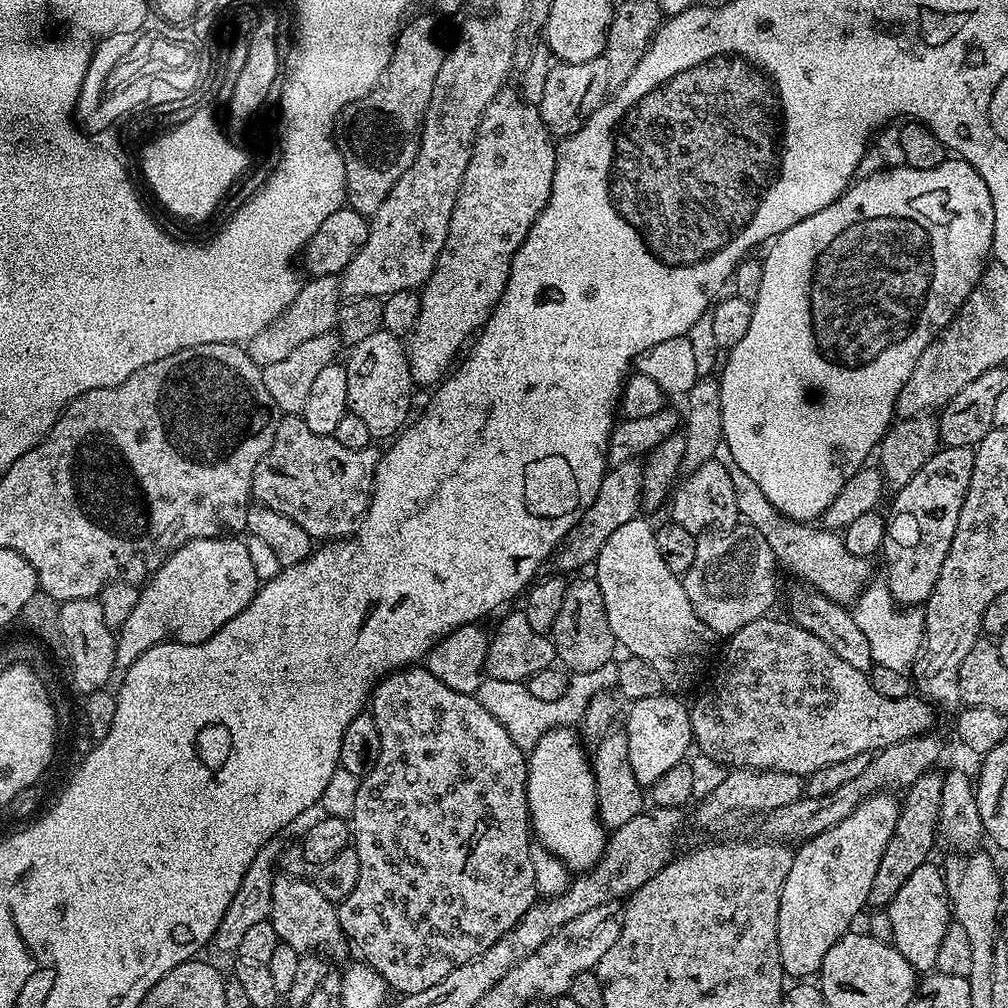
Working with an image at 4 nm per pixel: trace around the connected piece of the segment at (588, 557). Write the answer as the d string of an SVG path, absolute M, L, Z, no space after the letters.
M636 460L609 467L605 471L602 486L598 486L594 502L588 507L586 514L582 514L580 521L569 530L566 543L559 549L561 573L569 574L568 572L574 571L575 568L584 568L587 564L589 567L602 550L602 546L606 546L606 538L610 538L610 534L614 534L618 526L626 526L626 522L637 519L639 512L636 511L641 511L642 508L642 482L641 465Z

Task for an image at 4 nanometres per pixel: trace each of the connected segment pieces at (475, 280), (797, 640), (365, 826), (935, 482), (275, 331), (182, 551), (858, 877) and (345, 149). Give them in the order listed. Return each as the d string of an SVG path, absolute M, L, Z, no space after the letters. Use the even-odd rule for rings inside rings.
M515 87L501 88L490 106L486 106L480 125L476 128L476 136L472 139L472 157L466 166L464 181L454 202L454 214L450 214L448 237L436 260L436 268L419 289L420 313L412 335L406 340L413 385L439 385L457 363L461 355L460 347L464 343L467 345L479 333L490 313L498 306L508 285L514 254L518 246L522 246L538 214L542 214L552 193L556 149L552 133L542 122L539 107L528 105Z
M772 619L755 620L750 622L750 626L742 626L742 630L727 637L725 644L728 645L724 648L724 657L721 658L720 665L716 668L716 677L713 678L712 685L697 698L696 705L694 703L691 705L692 738L695 747L697 749L700 747L710 759L721 760L724 764L730 764L728 766L753 770L772 769L807 778L826 766L834 766L834 762L846 762L846 758L854 758L863 752L875 753L891 744L900 744L915 736L923 736L931 729L928 727L932 724L934 708L929 701L916 694L909 694L897 700L878 694L878 690L874 690L871 679L865 673L854 670L854 666L849 666L847 662L842 662L842 658L838 658L838 654L834 654L834 650L828 649L819 638L814 638L814 634L802 630L797 624L792 623L791 619Z
M409 666L399 672L388 673L372 690L370 711L374 718L374 726L378 726L380 753L378 754L378 762L374 762L374 770L357 783L360 785L357 786L356 797L352 800L350 836L354 841L354 847L358 854L358 882L355 884L354 890L350 890L348 897L346 897L345 900L339 901L336 913L338 914L340 929L344 931L345 937L347 937L351 943L353 940L353 942L360 947L360 952L364 955L361 957L388 983L389 989L391 989L393 993L409 996L410 994L418 994L418 990L426 990L430 986L434 986L434 982L442 982L442 978L446 978L446 974L450 974L450 970L462 966L466 962L470 962L475 956L481 956L487 948L494 946L494 942L498 942L498 938L502 938L510 932L512 927L530 911L532 905L537 903L538 895L535 888L534 865L530 860L533 841L530 839L528 795L526 794L526 786L528 785L528 761L525 752L518 746L514 746L514 738L510 738L510 734L506 734L506 726L502 726L502 722L498 722L498 718L494 718L494 714L490 714L488 710L482 707L480 703L477 702L475 695L459 692L458 690L450 690L450 686L446 686L446 683L440 682L438 678L424 666Z
M941 447L930 458L930 462L926 462L926 466L922 466L922 470L918 470L918 474L914 474L914 478L910 478L910 482L906 482L906 486L899 488L893 495L896 497L892 500L892 509L886 512L882 557L884 556L885 564L883 579L897 605L923 605L930 598L938 582L942 562L946 562L948 557L950 542L958 526L958 514L962 514L962 502L970 486L970 474L974 470L975 457L976 453L972 448Z
M318 276L301 283L300 293L294 298L294 302L290 302L288 309L273 324L268 324L247 341L248 357L263 369L270 366L270 362L279 362L281 358L286 358L296 347L302 346L302 342L307 342L310 338L318 338L318 334L333 331L341 303L342 293L337 277Z
M225 534L198 536L194 540L187 540L182 547L175 548L168 555L166 562L157 572L148 577L140 588L140 597L138 602L134 602L134 610L130 613L130 618L126 618L126 622L122 622L122 626L115 633L117 669L126 670L143 652L150 650L155 644L206 642L206 638L222 630L222 626L226 626L230 618L246 610L246 606L256 596L257 587L254 565L250 563L250 554L246 551L246 543L243 539Z
M877 790L861 802L854 810L854 814L850 814L850 818L842 818L842 822L838 822L838 826L830 826L830 830L826 830L822 834L818 834L814 838L804 841L795 849L792 865L790 866L790 874L786 874L786 882L782 886L782 902L778 906L778 954L780 961L784 967L785 977L788 978L812 978L817 975L822 966L822 962L826 958L826 950L830 950L830 946L834 946L834 942L838 942L853 927L852 919L859 914L868 904L868 895L874 886L874 873L878 870L878 862L882 862L882 850L886 850L886 842L890 842L890 834L894 834L894 826L900 817L901 801L896 800L892 796L887 796L887 791Z
M420 16L413 24L408 22L401 27L388 70L379 84L370 94L340 111L334 135L346 170L346 204L359 216L371 218L378 206L386 202L386 194L410 170L420 149L424 110L434 94L434 78L438 78L446 55L445 45L440 45L440 36L436 33L437 17L432 16Z

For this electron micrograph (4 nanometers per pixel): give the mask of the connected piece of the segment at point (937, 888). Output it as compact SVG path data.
M929 862L918 866L906 883L894 894L886 911L890 914L890 926L894 926L892 944L910 962L917 973L928 974L938 962L938 949L949 924L953 923L952 906L948 899L948 881L945 873Z

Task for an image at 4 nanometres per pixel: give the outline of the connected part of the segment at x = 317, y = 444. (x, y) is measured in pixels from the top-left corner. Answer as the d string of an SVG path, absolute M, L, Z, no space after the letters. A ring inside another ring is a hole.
M285 415L279 421L268 455L260 459L258 466L254 466L251 499L298 522L298 526L302 526L302 530L306 530L313 541L331 542L351 537L372 502L372 484L376 481L376 467L381 457L381 453L374 449L369 446L362 450L350 450L350 446L342 446L342 442L332 436L314 434L314 430L306 426L303 415Z

